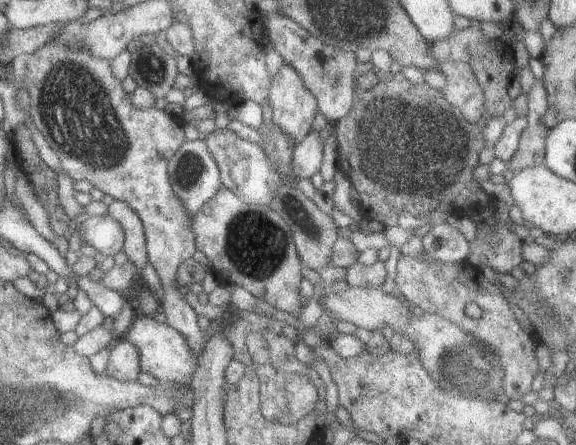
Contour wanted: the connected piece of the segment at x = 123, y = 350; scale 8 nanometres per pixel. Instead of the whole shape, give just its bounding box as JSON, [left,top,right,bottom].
[102,338,138,381]

